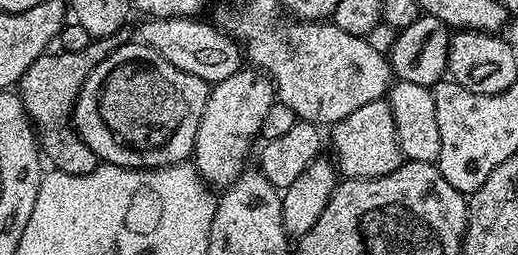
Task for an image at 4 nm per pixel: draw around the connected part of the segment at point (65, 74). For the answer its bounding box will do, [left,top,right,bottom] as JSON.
[17,35,125,176]

